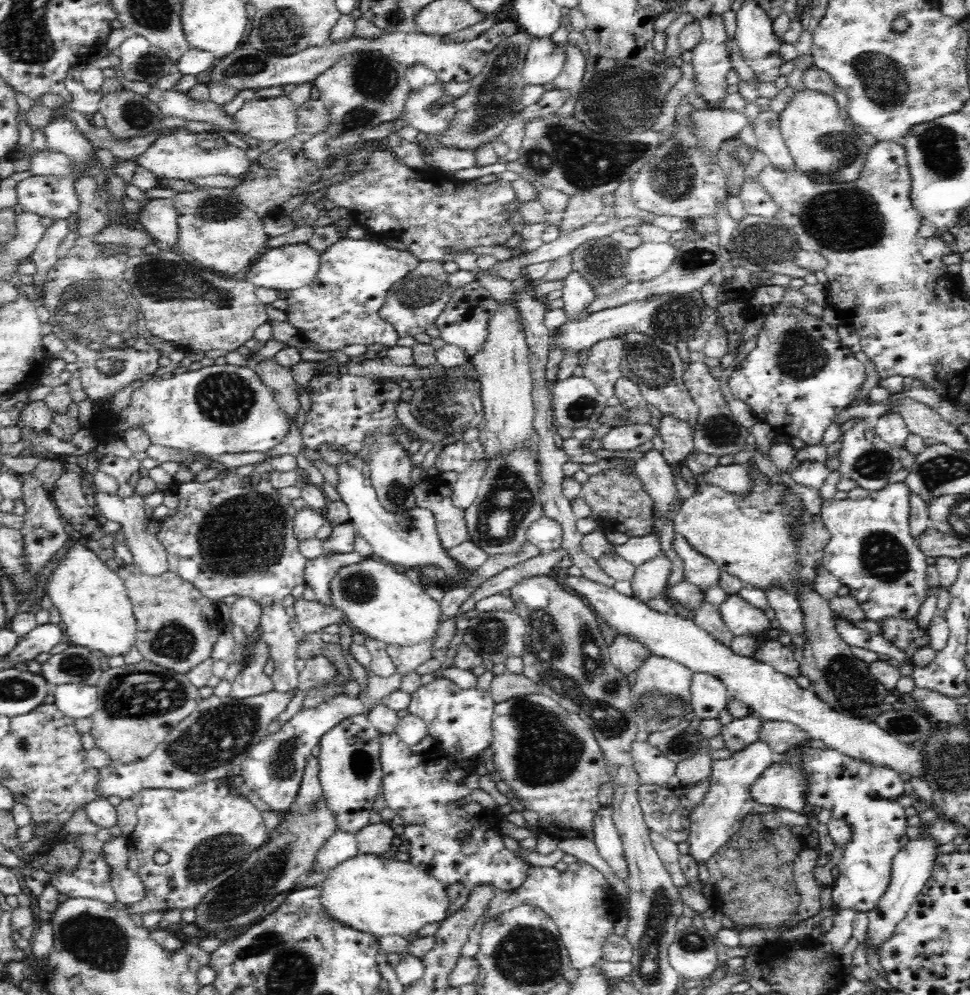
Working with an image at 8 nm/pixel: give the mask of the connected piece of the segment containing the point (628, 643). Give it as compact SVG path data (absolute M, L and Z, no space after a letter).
M626 636L614 638L609 646L609 657L612 665L626 676L638 670L649 655L650 652L644 648L644 645L637 644L636 640L631 640Z

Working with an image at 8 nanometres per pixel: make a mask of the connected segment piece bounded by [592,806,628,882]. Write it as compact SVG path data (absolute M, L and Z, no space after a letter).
M601 806L594 812L592 830L594 842L602 858L610 865L616 878L628 881L628 863L624 856L624 847L613 818L611 807Z

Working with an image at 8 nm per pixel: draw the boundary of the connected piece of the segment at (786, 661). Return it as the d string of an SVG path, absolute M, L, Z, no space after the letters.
M776 639L760 641L753 651L752 657L770 665L776 672L787 674L792 678L800 675L800 663L794 659L794 650L791 650L788 645L782 645Z

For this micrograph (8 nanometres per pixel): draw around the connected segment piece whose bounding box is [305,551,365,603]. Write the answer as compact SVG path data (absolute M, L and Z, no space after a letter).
M358 552L322 554L318 558L306 560L305 585L314 590L315 601L319 603L329 603L329 584L336 577L338 571L343 567L351 566L365 558Z

